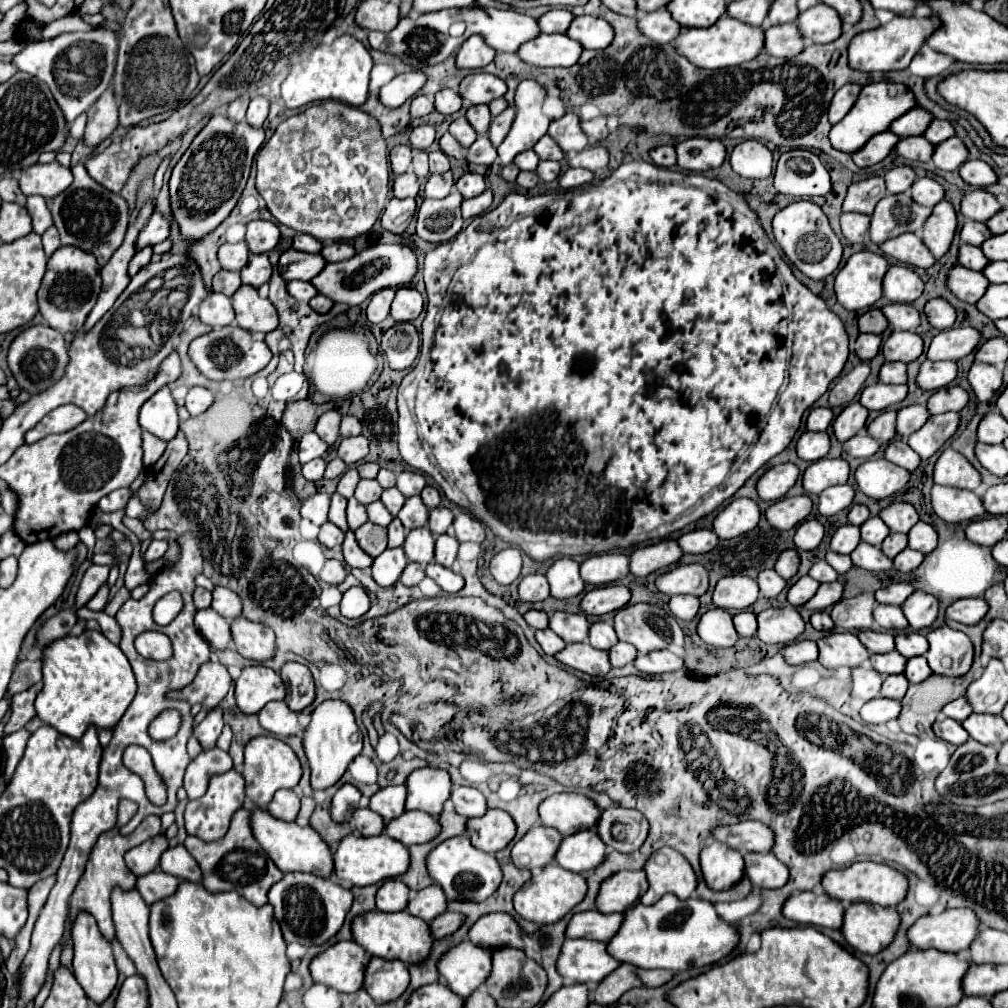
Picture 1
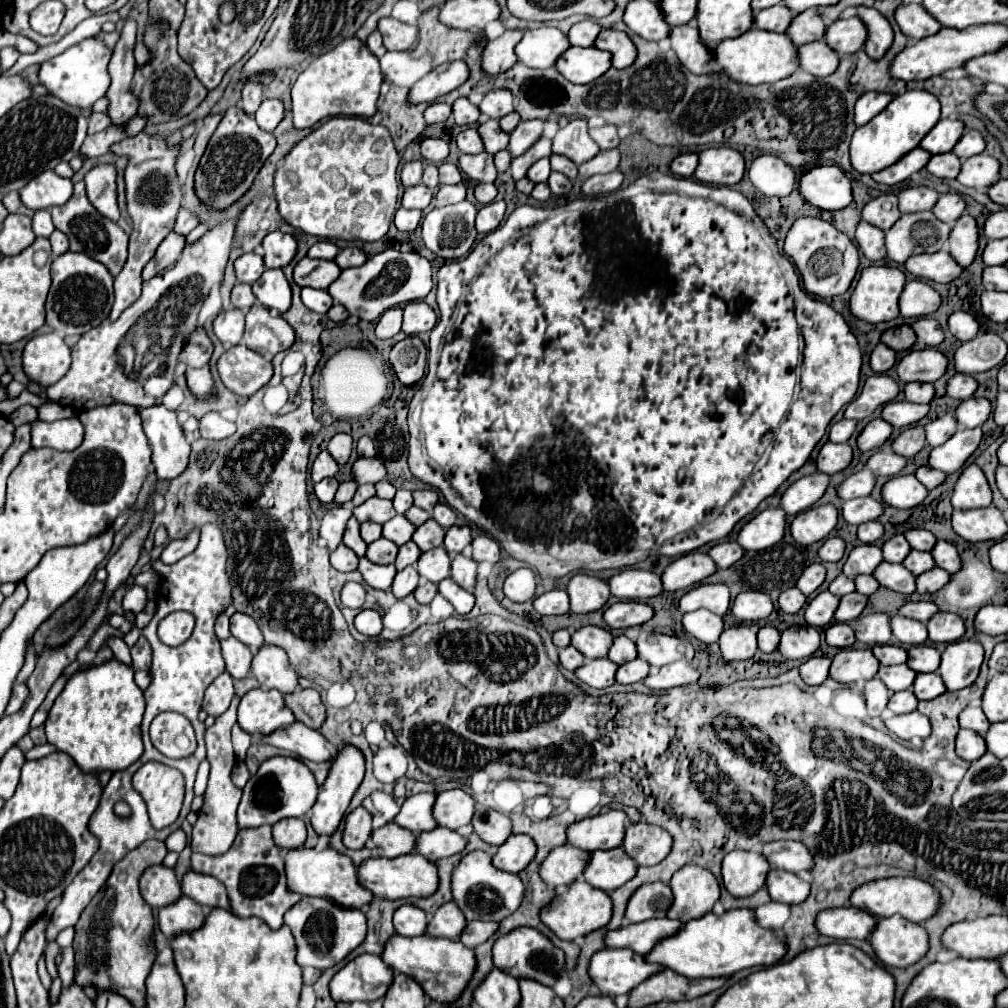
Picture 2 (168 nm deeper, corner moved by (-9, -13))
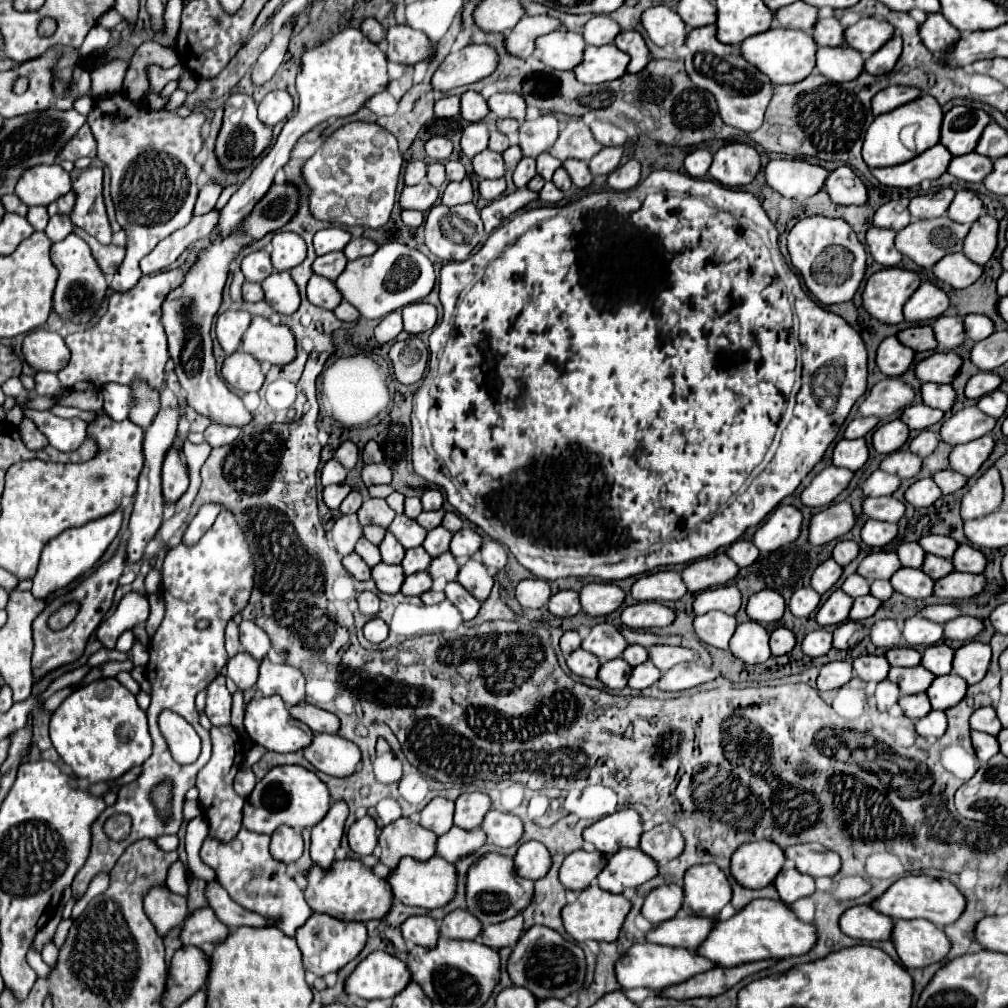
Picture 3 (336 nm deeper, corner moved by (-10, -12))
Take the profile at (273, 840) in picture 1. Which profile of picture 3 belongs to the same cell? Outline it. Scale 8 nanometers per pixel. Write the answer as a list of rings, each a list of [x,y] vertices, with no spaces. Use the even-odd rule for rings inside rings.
[[[358,859],[336,861],[328,871],[314,865],[306,879],[308,879],[308,889],[304,891],[304,895],[312,913],[326,913],[342,921],[366,923],[384,917],[392,907],[392,891],[388,879],[374,875],[374,871]]]

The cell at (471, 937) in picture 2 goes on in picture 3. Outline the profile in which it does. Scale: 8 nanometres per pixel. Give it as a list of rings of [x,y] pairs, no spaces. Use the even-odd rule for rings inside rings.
[[[516,915],[514,919],[486,927],[480,935],[480,941],[492,949],[514,947],[518,943],[518,939],[522,937],[522,933],[524,933],[524,919],[522,919],[522,915]]]

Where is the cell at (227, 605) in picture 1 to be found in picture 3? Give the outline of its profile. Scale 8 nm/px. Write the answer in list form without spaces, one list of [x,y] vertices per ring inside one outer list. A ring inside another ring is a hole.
[[[250,621],[240,623],[240,643],[246,653],[250,653],[256,661],[262,661],[270,651],[268,635]]]

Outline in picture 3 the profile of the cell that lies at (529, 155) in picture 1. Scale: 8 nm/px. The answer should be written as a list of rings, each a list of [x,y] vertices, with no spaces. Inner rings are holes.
[[[542,153],[536,157],[536,163],[538,163],[538,175],[544,177],[544,181],[552,181],[552,175],[558,167],[562,167],[562,161],[552,157],[550,153]]]

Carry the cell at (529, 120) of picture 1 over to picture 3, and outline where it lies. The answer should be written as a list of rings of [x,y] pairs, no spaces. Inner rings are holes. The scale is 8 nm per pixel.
[[[522,159],[516,169],[514,169],[514,185],[520,189],[520,187],[526,187],[528,181],[536,175],[536,161],[534,159]]]

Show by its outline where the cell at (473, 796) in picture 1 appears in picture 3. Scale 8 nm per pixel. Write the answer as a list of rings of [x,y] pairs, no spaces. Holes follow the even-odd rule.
[[[490,811],[482,823],[482,829],[488,835],[488,841],[494,843],[496,847],[512,847],[520,841],[524,833],[522,819],[512,815],[512,813],[502,813],[502,811]]]

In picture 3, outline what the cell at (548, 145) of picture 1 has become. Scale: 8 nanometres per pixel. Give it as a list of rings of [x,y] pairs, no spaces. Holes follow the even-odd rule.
[[[566,159],[564,161],[564,169],[568,171],[568,175],[572,177],[572,183],[576,187],[588,187],[592,183],[592,173],[588,169],[586,161],[578,161],[578,159]]]

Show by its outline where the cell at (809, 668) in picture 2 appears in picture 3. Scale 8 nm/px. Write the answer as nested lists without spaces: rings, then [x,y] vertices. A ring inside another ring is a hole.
[[[848,661],[828,663],[828,665],[824,665],[824,667],[820,669],[818,689],[820,689],[820,691],[832,691],[832,689],[838,689],[838,687],[846,685],[850,679],[854,679],[852,663],[848,663]]]

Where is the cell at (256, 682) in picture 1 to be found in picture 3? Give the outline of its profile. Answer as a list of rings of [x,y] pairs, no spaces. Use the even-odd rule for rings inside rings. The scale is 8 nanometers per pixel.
[[[278,695],[272,697],[258,697],[246,705],[246,715],[244,715],[244,727],[248,735],[254,739],[254,743],[266,747],[268,751],[276,753],[298,753],[306,745],[312,743],[312,731],[306,727],[302,721],[290,717],[286,705]]]

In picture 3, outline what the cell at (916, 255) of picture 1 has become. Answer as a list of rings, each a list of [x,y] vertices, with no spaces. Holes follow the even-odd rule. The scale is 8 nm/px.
[[[954,253],[940,259],[932,271],[940,281],[952,285],[954,289],[964,289],[982,277],[984,267],[972,263],[964,253]]]

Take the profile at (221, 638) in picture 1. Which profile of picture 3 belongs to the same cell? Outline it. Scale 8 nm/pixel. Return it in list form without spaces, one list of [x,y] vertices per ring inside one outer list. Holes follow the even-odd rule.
[[[242,651],[236,657],[228,659],[228,677],[238,685],[240,691],[246,691],[252,689],[258,681],[258,667],[260,663]]]

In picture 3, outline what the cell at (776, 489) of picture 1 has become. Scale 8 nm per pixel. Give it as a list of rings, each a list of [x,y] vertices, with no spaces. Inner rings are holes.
[[[836,465],[826,467],[822,473],[814,477],[810,487],[804,489],[802,493],[802,503],[808,507],[822,507],[830,505],[852,481],[854,471],[842,469]]]

